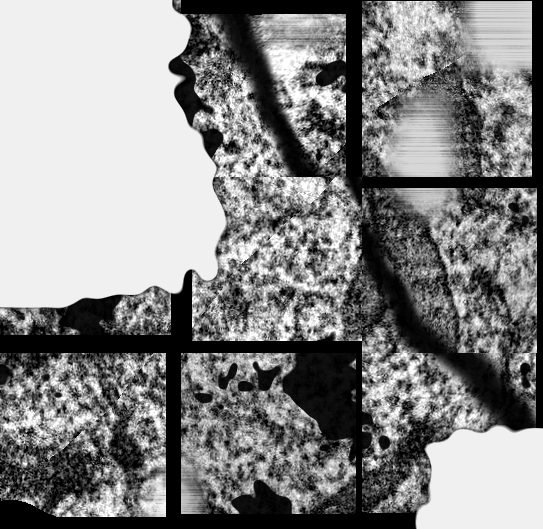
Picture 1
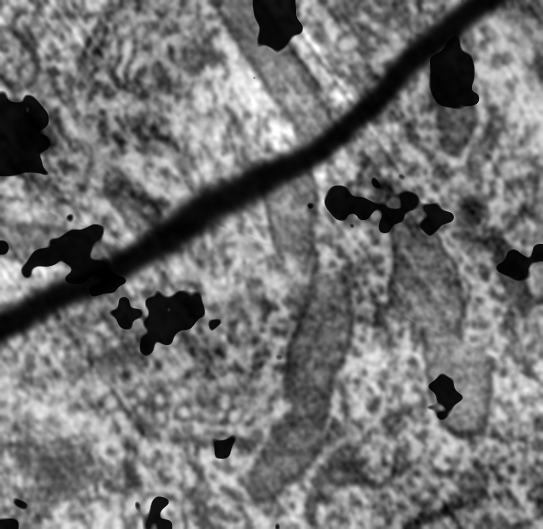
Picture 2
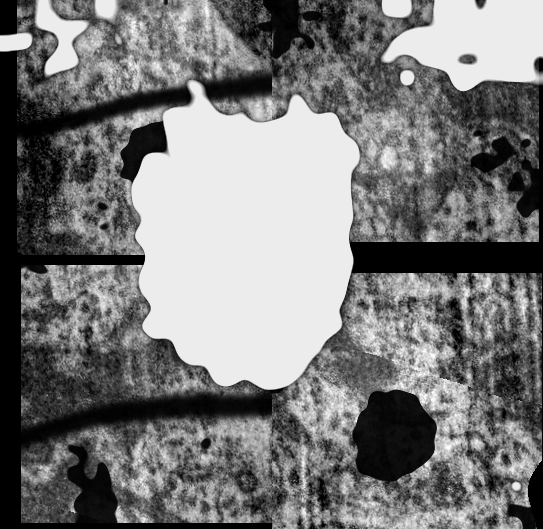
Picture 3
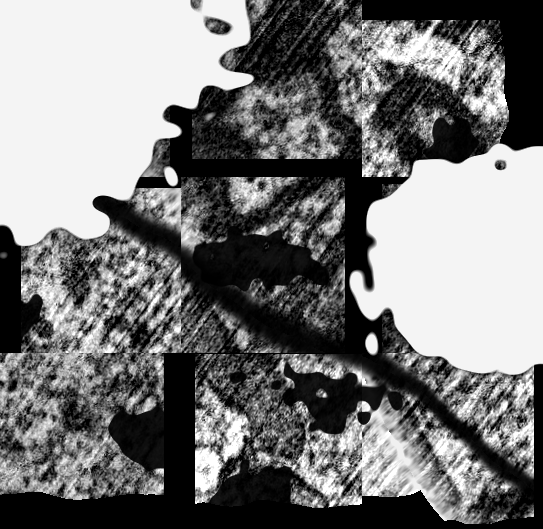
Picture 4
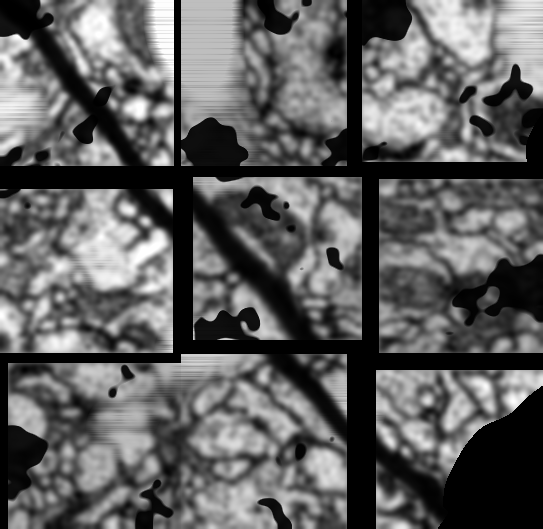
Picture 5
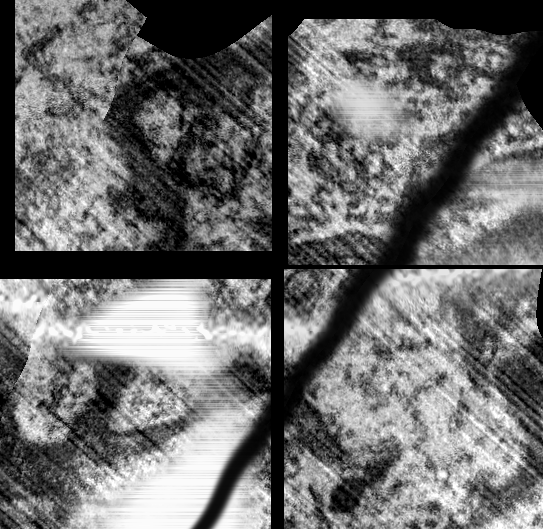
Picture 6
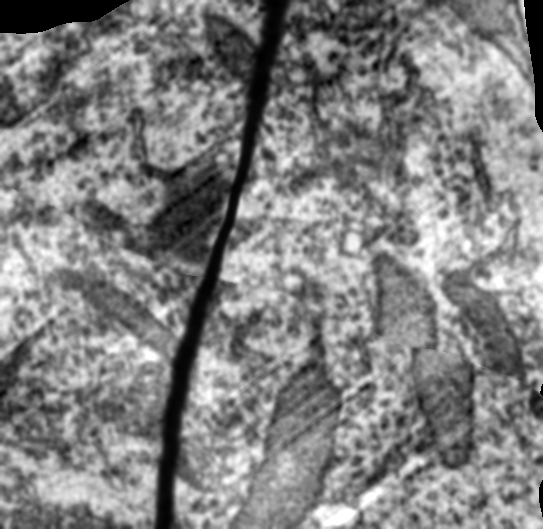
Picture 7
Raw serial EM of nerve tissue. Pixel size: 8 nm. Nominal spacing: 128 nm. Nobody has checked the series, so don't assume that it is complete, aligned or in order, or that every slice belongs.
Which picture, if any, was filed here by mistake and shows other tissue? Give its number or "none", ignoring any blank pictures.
5

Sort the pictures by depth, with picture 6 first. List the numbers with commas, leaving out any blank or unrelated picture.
6, 3, 4, 7, 2, 1

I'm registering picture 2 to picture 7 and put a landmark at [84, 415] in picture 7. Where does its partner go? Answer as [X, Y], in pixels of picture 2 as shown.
[49, 327]

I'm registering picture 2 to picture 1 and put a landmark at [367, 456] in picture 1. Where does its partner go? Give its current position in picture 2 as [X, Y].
[345, 490]

